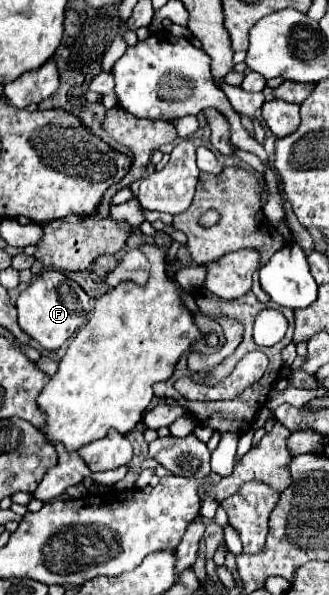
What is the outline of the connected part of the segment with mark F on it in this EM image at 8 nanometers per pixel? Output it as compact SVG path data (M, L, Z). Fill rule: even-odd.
M44 271L38 279L34 279L18 297L18 323L22 331L36 341L46 351L58 351L76 329L80 329L90 317L90 297L86 291L72 279L68 279L62 271Z

